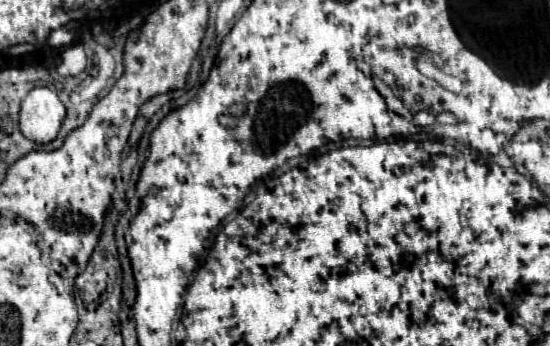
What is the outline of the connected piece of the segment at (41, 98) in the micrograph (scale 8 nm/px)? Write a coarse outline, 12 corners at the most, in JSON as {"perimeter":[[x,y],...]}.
{"perimeter":[[34,88],[20,132],[36,144],[58,136],[66,108],[54,90]]}

